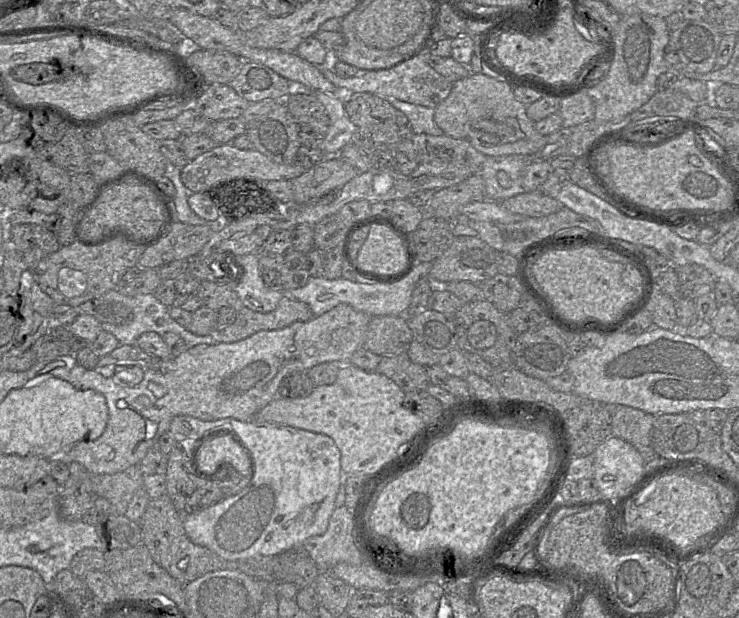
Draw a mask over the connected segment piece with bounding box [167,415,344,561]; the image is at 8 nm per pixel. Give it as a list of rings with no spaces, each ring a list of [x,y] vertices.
[[[187,415],[175,416],[167,432],[184,447],[190,458],[190,446],[206,432],[215,429],[232,430],[250,451],[255,472],[250,483],[237,494],[188,515],[182,515],[188,538],[195,544],[208,548],[227,561],[251,557],[269,557],[285,550],[302,547],[304,540],[323,534],[335,509],[335,499],[344,474],[340,464],[340,450],[334,440],[325,435],[294,428],[275,422],[250,423],[235,418],[204,421]]]

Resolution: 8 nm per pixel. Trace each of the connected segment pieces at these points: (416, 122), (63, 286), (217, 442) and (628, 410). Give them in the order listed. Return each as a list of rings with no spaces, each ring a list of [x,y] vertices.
[[[393,97],[387,98],[387,101],[407,116],[414,134],[426,133],[435,136],[445,134],[435,123],[435,108],[403,102]]]
[[[121,235],[99,246],[87,247],[74,241],[68,246],[61,246],[54,253],[44,255],[32,271],[27,271],[27,280],[35,282],[55,305],[77,308],[117,289],[122,274],[138,265],[139,258],[147,248],[148,246],[137,245]]]
[[[229,435],[212,438],[200,444],[195,451],[195,460],[199,471],[206,473],[203,477],[211,481],[216,481],[212,477],[220,472],[222,465],[231,467],[231,474],[235,477],[240,477],[249,468],[245,450]]]
[[[630,406],[612,407],[612,435],[632,444],[644,458],[656,455],[651,443],[654,418]]]

